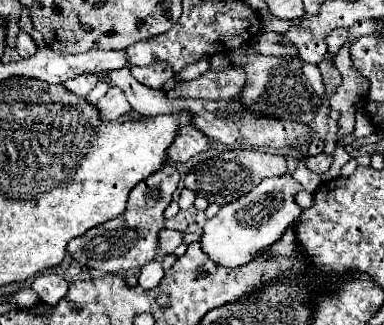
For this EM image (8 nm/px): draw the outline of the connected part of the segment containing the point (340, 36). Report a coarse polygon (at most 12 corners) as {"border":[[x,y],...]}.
{"border":[[346,28],[334,30],[326,39],[328,52],[336,54],[348,40]]}

